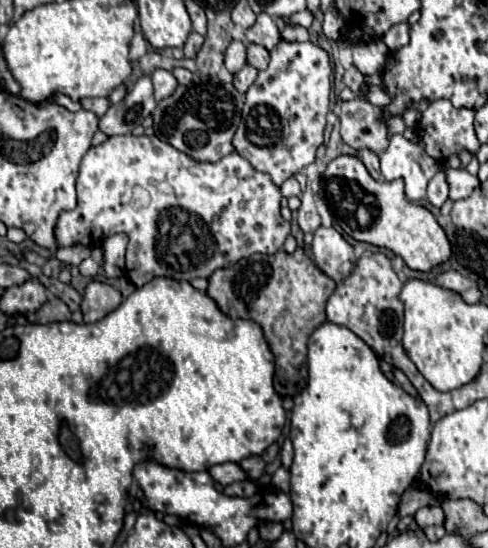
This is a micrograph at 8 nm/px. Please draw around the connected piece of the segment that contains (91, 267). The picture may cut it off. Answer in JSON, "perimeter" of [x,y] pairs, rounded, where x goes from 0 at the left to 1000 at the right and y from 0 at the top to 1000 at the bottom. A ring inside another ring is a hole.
{"perimeter":[[[193,456],[184,469],[178,469],[170,480],[162,484],[166,502],[193,505],[209,495],[211,464],[207,456]]]}

